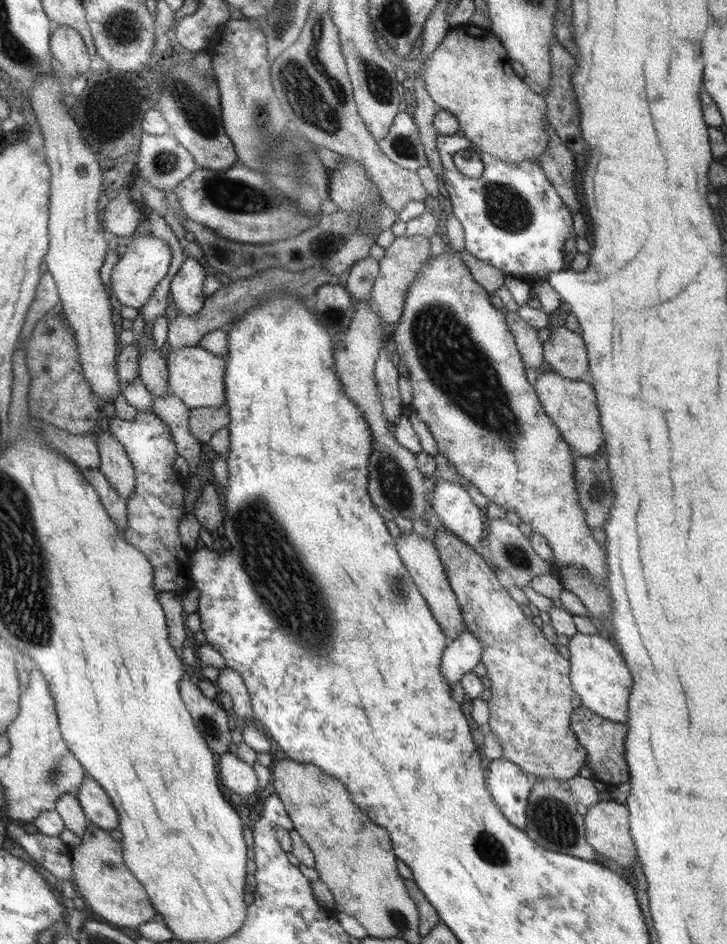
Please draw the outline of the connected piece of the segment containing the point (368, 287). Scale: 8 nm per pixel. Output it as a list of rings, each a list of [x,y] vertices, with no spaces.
[[[371,256],[358,260],[343,280],[355,300],[370,300],[372,287],[379,273],[379,262]]]

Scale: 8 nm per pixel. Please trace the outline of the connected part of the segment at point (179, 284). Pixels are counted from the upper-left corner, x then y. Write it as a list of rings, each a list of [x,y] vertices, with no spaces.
[[[187,257],[170,285],[174,304],[179,308],[178,314],[190,316],[204,306],[206,296],[203,288],[206,277],[204,266],[196,258]]]

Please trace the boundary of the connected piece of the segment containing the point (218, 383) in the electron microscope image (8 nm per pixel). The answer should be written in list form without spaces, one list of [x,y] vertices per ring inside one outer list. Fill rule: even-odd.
[[[185,346],[178,350],[168,350],[164,357],[168,367],[169,393],[180,398],[188,408],[220,408],[226,405],[224,394],[226,357],[212,356],[211,352],[200,346]]]

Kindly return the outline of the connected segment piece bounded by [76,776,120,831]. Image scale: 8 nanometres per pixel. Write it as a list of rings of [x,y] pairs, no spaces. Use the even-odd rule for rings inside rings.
[[[86,776],[76,794],[85,817],[98,828],[118,828],[119,816],[104,789],[91,776]]]

